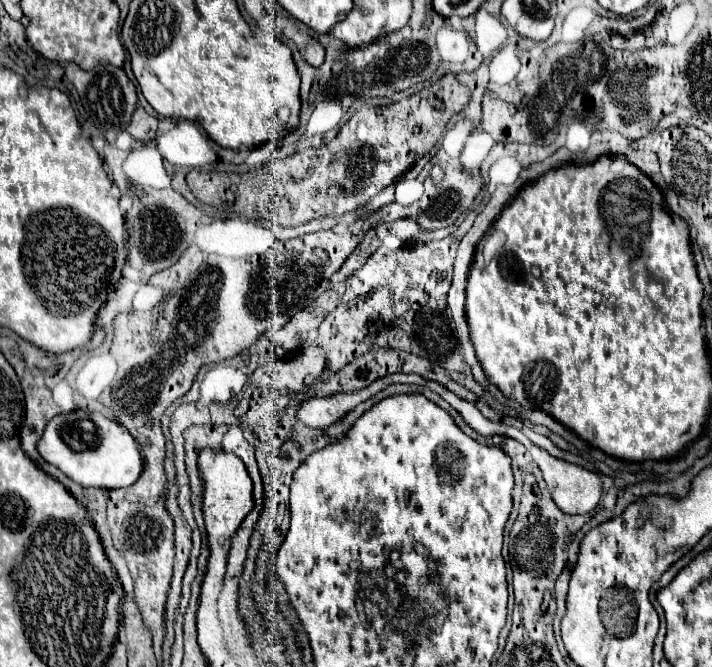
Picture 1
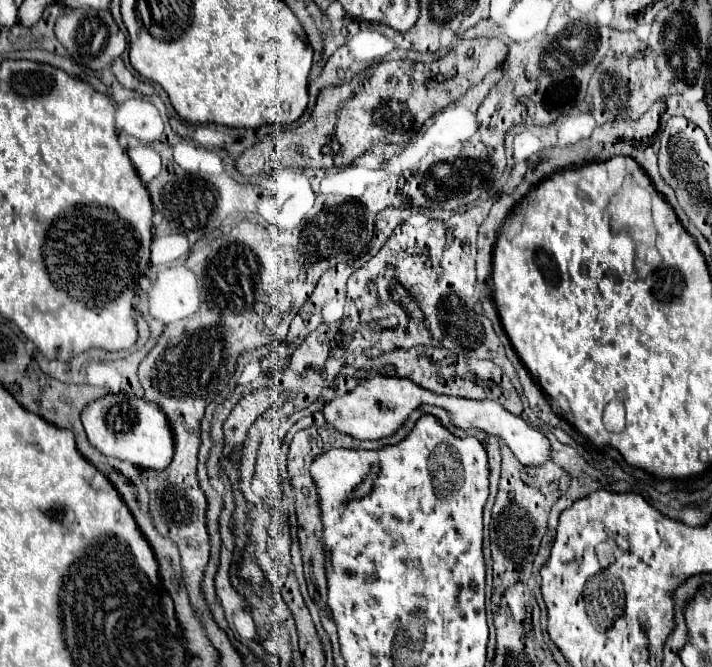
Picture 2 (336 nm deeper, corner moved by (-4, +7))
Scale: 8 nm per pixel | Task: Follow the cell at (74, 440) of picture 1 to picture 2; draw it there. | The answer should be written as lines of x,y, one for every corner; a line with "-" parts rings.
106,395
90,403
82,411
82,425
90,443
104,455
130,461
140,469
164,469
174,455
174,435
166,413
156,405
136,395

